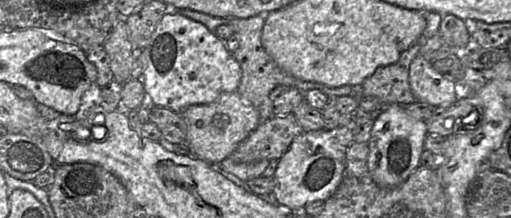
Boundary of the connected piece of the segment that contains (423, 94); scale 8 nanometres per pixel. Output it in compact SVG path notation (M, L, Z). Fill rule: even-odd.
M420 53L410 65L409 81L418 102L448 108L458 100L456 81L439 73Z

